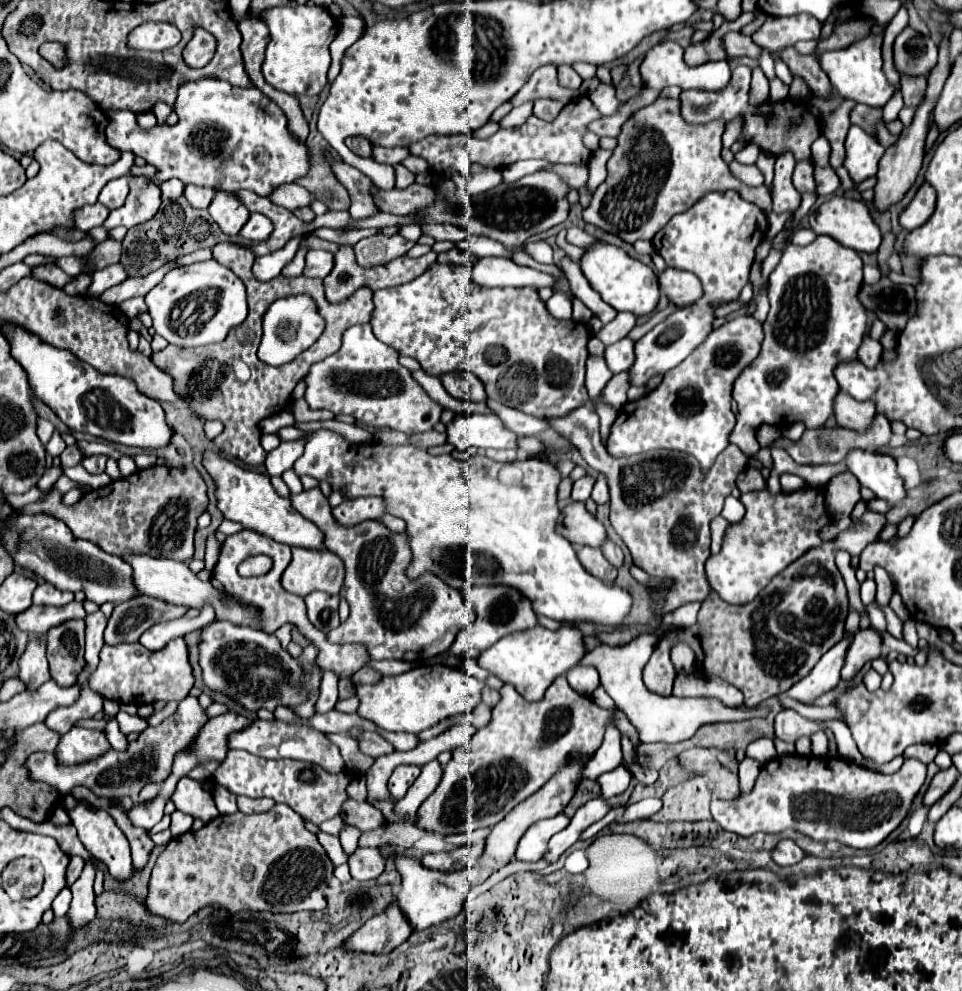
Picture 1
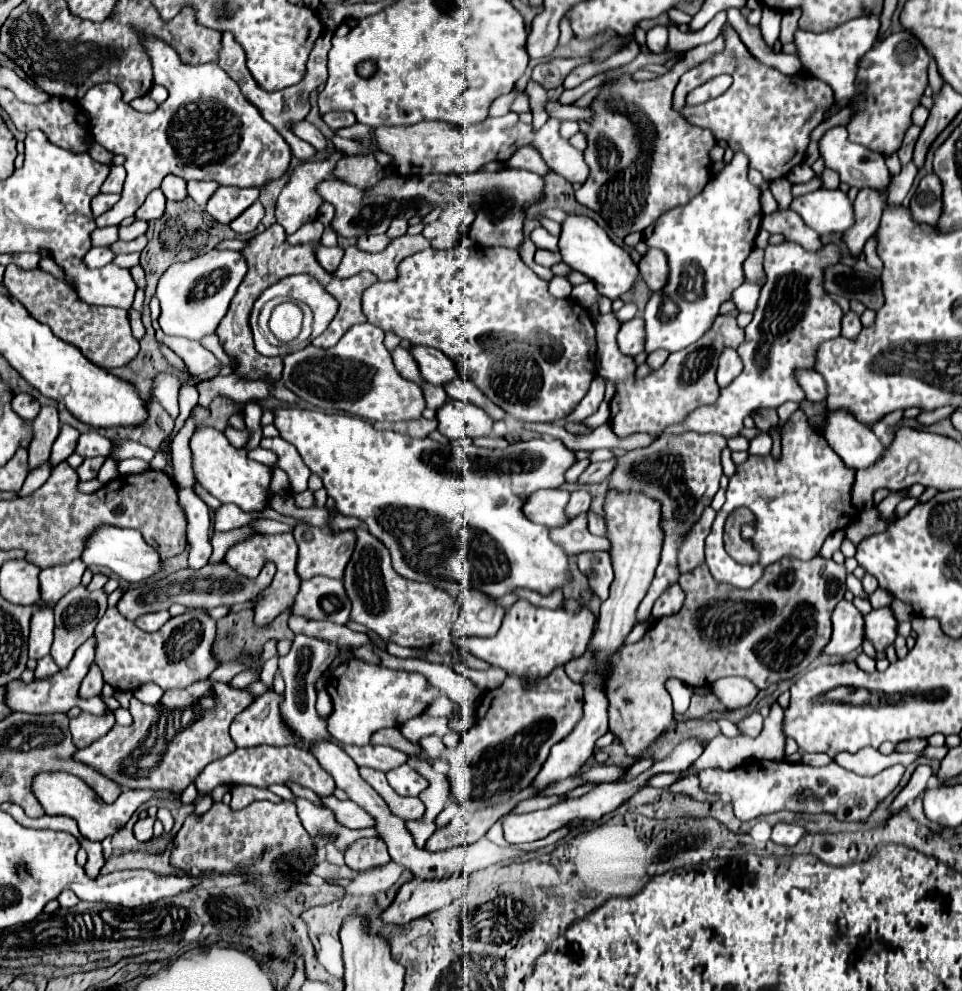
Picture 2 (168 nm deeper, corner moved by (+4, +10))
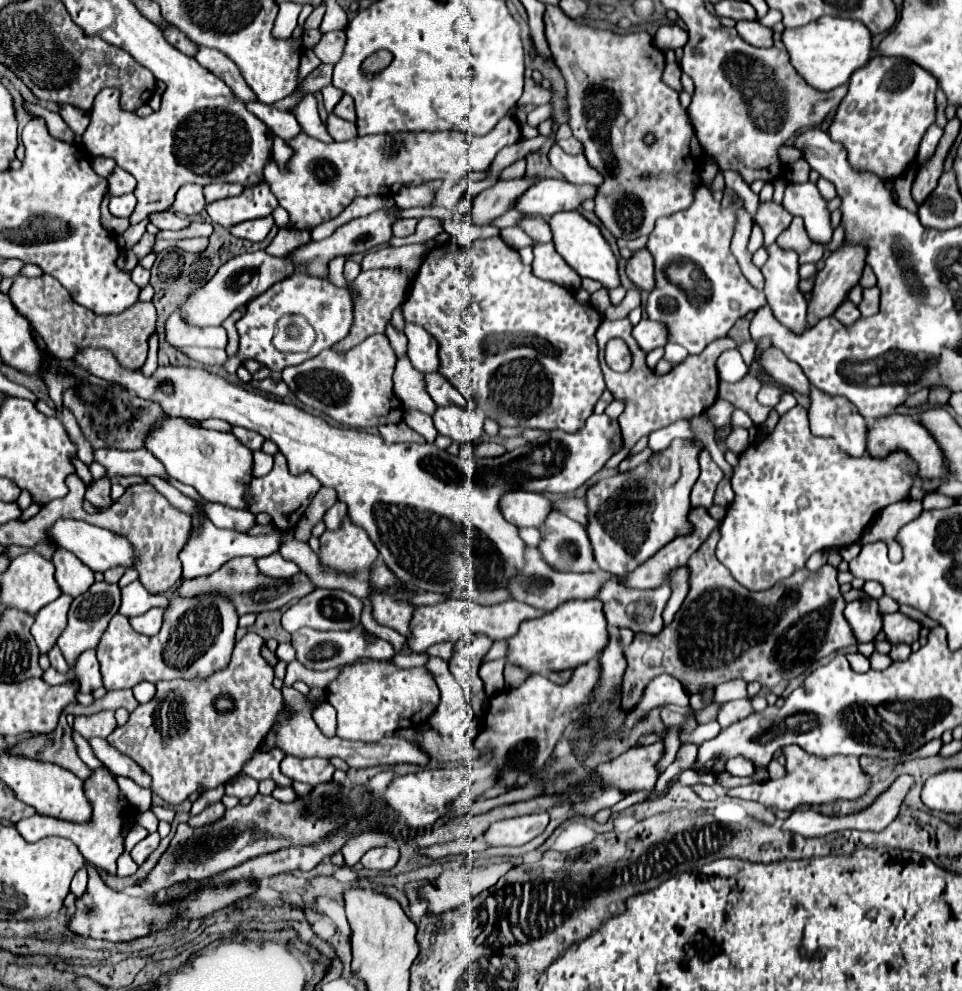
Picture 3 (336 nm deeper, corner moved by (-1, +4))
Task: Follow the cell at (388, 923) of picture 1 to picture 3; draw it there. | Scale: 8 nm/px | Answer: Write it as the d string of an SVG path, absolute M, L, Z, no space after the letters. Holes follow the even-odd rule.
M510 864L448 868L434 882L424 884L418 894L426 902L426 914L438 916L462 904L468 904L482 890L494 886L498 878L508 870Z

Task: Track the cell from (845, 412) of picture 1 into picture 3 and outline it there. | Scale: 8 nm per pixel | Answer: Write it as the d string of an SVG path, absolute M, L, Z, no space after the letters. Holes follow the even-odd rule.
M768 348L764 352L762 364L764 364L766 372L772 374L780 384L788 386L794 392L800 392L800 394L808 396L810 380L804 376L802 368L796 362L792 362L784 356L784 352L780 352L778 348Z

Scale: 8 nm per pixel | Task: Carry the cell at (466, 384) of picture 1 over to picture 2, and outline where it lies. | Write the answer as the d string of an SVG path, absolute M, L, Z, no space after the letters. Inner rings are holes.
M411 346L411 356L415 358L421 376L435 386L441 386L443 382L451 382L459 374L455 374L455 364L439 350L429 346Z

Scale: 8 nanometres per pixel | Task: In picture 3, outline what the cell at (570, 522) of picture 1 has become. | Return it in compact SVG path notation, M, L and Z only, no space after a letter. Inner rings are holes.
M516 490L510 492L508 496L502 496L500 510L504 518L518 528L528 528L528 526L540 528L540 524L544 524L544 520L554 510L554 506L542 494Z

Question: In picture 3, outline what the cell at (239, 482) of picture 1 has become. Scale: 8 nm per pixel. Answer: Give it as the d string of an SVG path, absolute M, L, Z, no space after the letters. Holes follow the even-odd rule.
M164 418L148 436L146 450L150 450L166 468L166 472L194 486L206 500L220 502L230 508L248 510L248 484L254 480L252 452L242 446L234 434L206 430L190 424L184 418Z

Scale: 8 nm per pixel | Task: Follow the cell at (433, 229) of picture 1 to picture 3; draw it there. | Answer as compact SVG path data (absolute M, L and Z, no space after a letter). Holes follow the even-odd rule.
M530 178L498 180L494 188L482 190L474 198L474 224L490 226L498 216L512 210L516 200L530 188Z

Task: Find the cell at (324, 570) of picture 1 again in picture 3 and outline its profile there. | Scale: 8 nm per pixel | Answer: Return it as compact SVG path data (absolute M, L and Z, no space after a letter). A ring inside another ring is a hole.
M348 518L344 520L344 528L330 532L326 530L320 536L320 564L338 572L356 576L368 570L376 558L378 550L368 538L368 534L352 524Z

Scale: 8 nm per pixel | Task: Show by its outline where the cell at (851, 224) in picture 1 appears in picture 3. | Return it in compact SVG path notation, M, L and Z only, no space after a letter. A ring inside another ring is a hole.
M812 182L790 184L784 192L782 206L792 214L804 220L806 232L818 244L828 244L832 240L832 224L828 200L820 196L820 190Z

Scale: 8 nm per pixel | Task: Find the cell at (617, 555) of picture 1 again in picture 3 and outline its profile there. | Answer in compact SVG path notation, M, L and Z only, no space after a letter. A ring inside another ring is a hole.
M566 498L566 500L554 502L554 508L560 510L562 514L570 516L572 520L584 524L584 528L588 528L588 506L586 506L586 500L582 500L582 498Z

